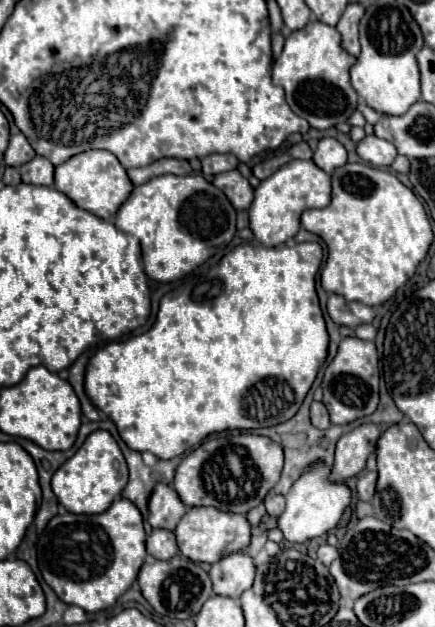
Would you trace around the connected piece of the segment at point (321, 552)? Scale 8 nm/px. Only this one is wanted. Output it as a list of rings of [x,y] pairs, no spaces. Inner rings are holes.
[[[324,544],[324,546],[320,546],[318,548],[318,560],[324,564],[324,566],[330,566],[332,564],[332,560],[338,556],[338,552],[336,552],[336,548],[334,546],[328,546],[328,544]]]

